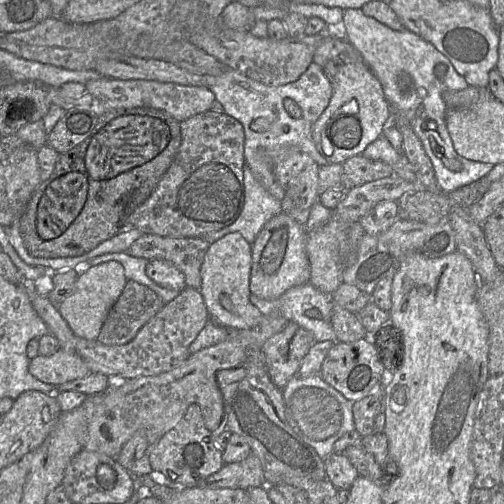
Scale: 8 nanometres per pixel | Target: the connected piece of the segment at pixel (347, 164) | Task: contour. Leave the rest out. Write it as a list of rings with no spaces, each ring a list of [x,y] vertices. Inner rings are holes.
[[[362,155],[347,159],[342,165],[342,189],[345,191],[373,182],[394,173],[393,167],[379,160],[371,160]]]

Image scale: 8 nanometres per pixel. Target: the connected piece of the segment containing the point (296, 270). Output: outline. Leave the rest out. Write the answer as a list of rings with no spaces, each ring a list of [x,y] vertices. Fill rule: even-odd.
[[[286,213],[272,217],[252,243],[249,287],[252,295],[266,300],[280,297],[292,287],[310,279],[310,264],[306,251],[307,230]]]

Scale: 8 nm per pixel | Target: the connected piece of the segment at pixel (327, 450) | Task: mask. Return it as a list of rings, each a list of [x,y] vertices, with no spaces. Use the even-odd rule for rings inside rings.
[[[294,375],[282,388],[285,416],[293,431],[324,460],[334,452],[334,443],[345,433],[355,429],[353,402],[330,386],[321,375]]]

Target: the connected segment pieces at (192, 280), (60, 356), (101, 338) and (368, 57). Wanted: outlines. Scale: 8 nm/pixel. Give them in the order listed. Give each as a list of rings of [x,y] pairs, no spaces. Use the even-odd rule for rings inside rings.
[[[144,233],[129,246],[125,253],[147,261],[167,261],[183,273],[187,287],[199,290],[201,286],[201,266],[209,246],[210,242],[203,238],[164,237]]]
[[[60,348],[50,356],[38,355],[29,361],[28,371],[39,381],[58,386],[90,373],[83,359],[72,350]]]
[[[127,280],[103,322],[97,341],[105,345],[127,344],[164,304],[148,287]]]
[[[362,9],[344,10],[340,34],[378,78],[385,99],[390,105],[388,125],[396,125],[397,117],[405,118],[410,123],[431,161],[441,191],[453,192],[480,180],[491,171],[494,165],[468,160],[460,156],[453,147],[446,127],[447,106],[443,101],[442,93],[446,90],[460,91],[470,86],[433,44],[407,29],[393,30],[376,19],[366,16]],[[438,64],[447,66],[447,72],[441,79],[434,73]],[[402,74],[407,74],[411,78],[411,85],[405,91],[399,86],[399,78]]]

